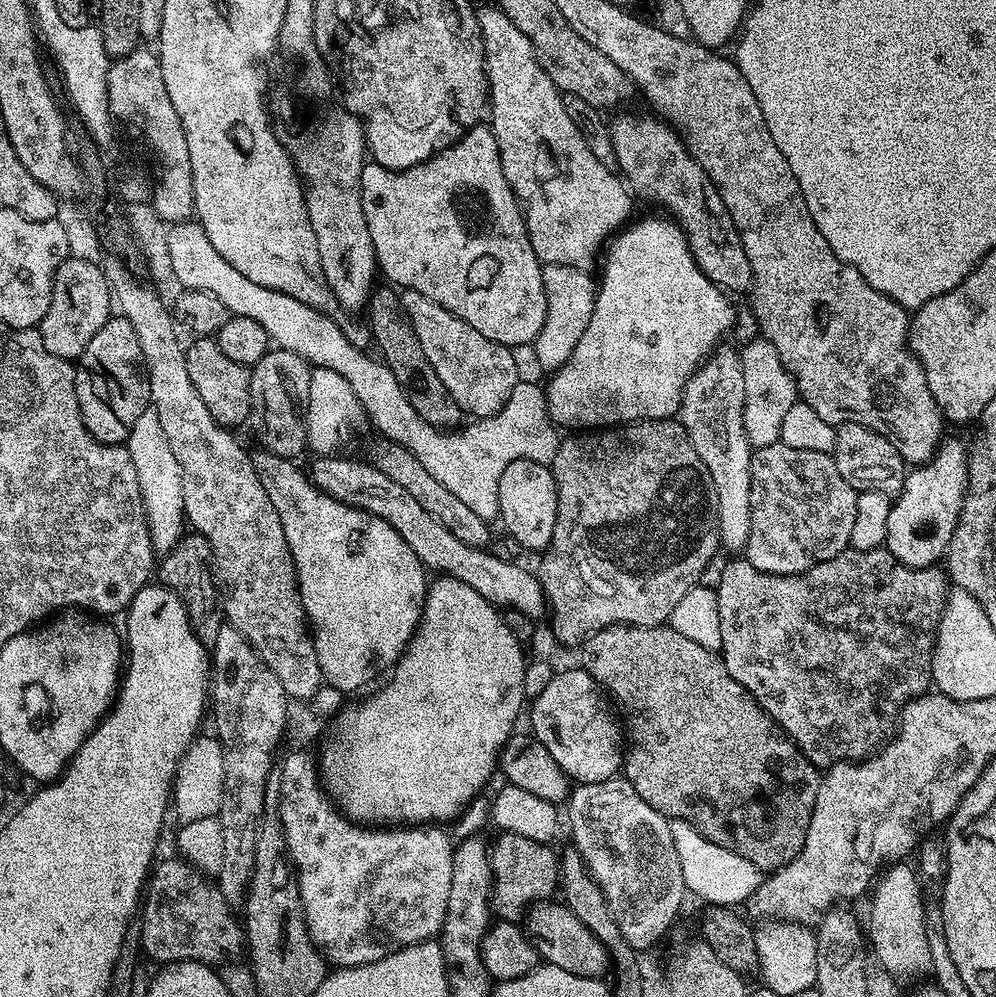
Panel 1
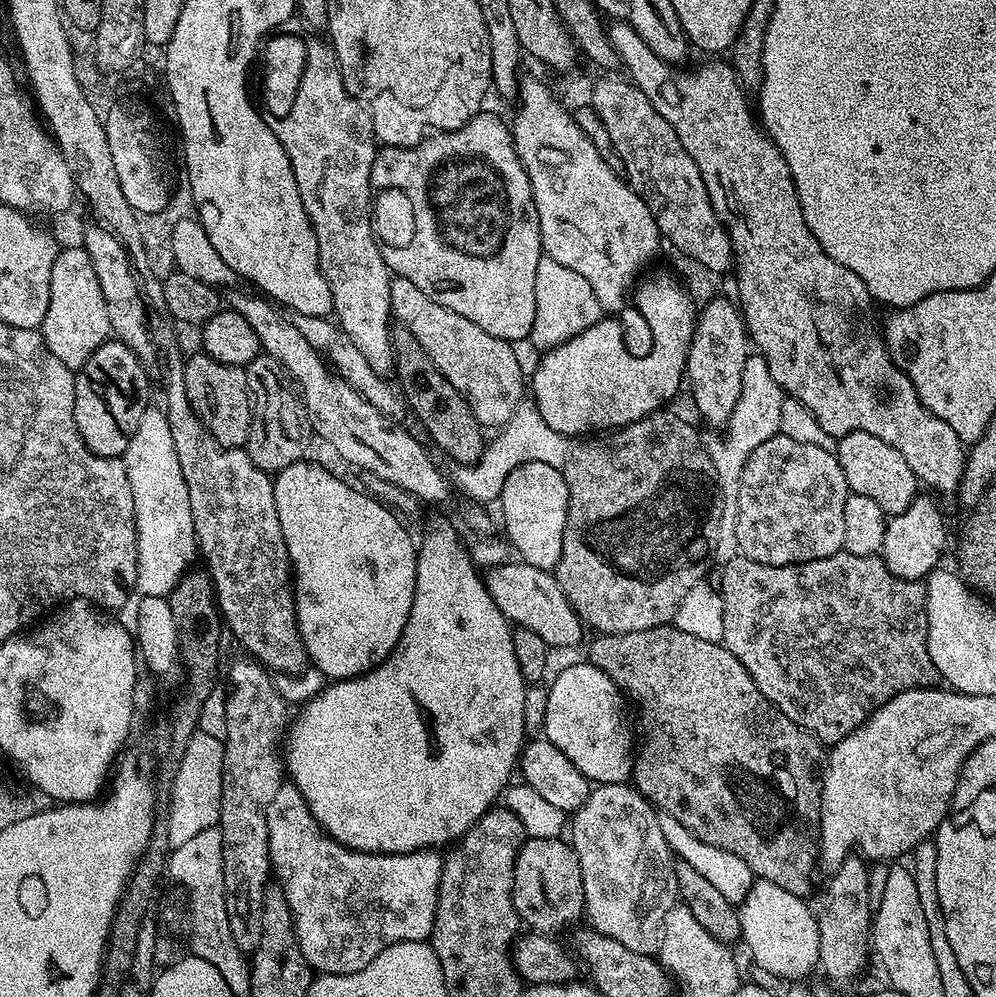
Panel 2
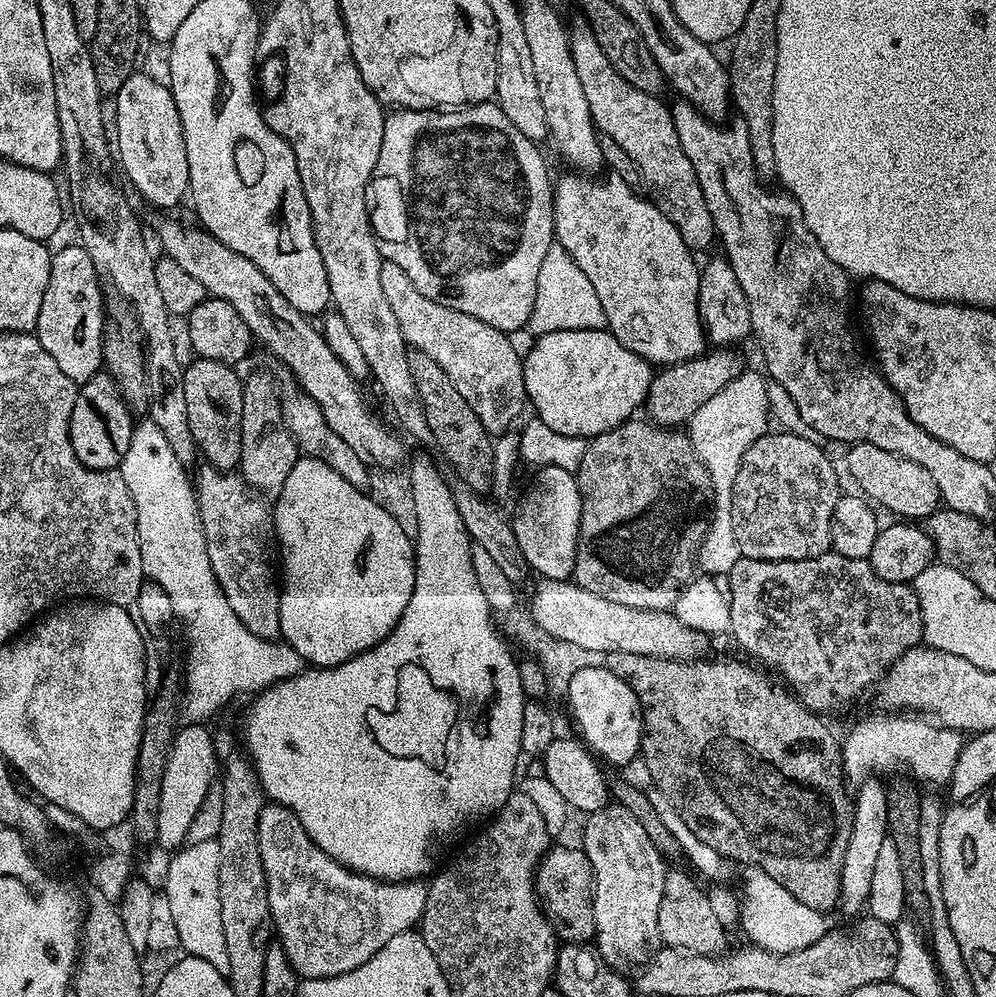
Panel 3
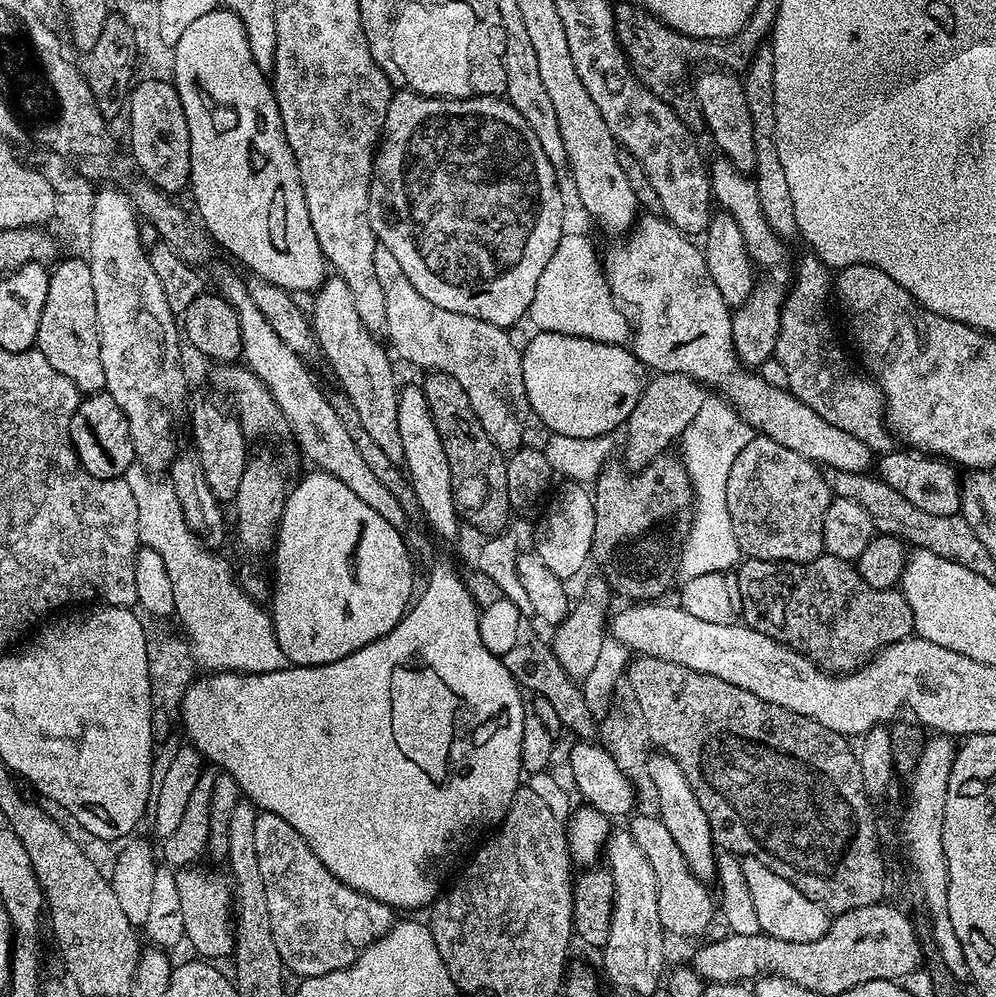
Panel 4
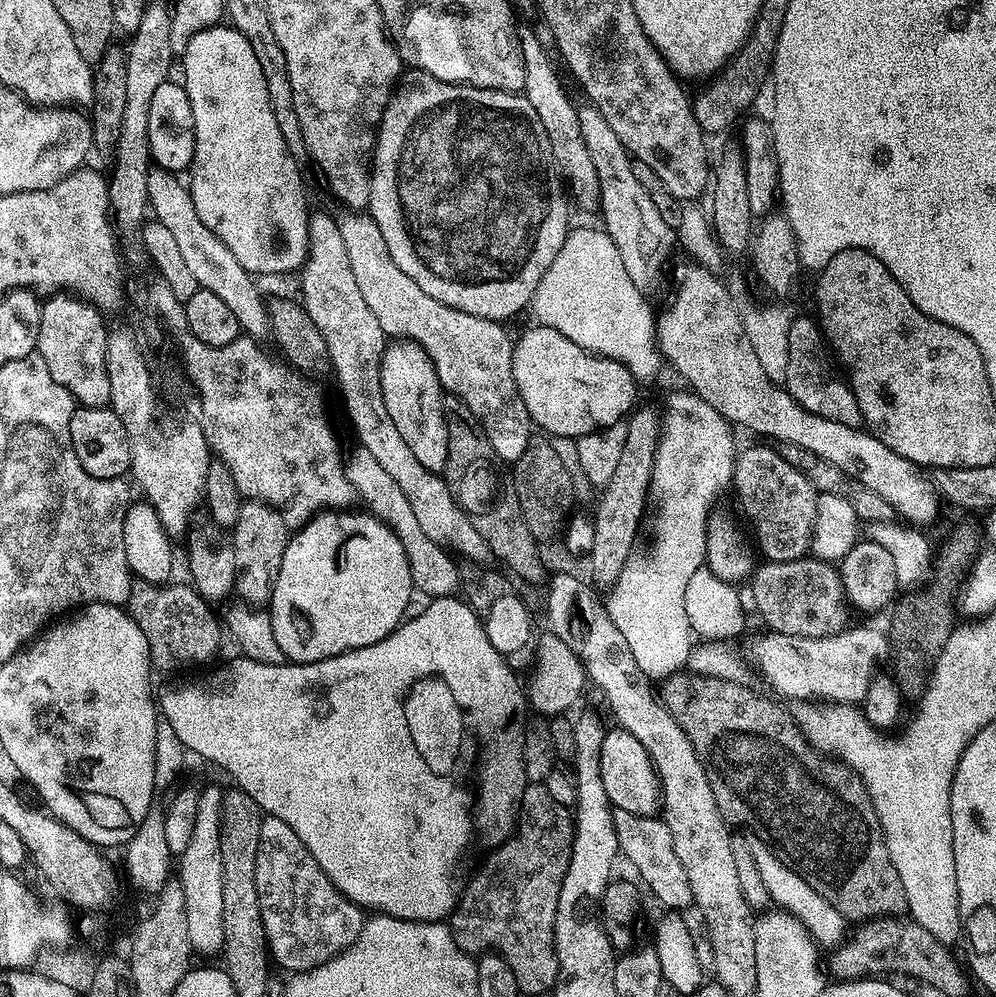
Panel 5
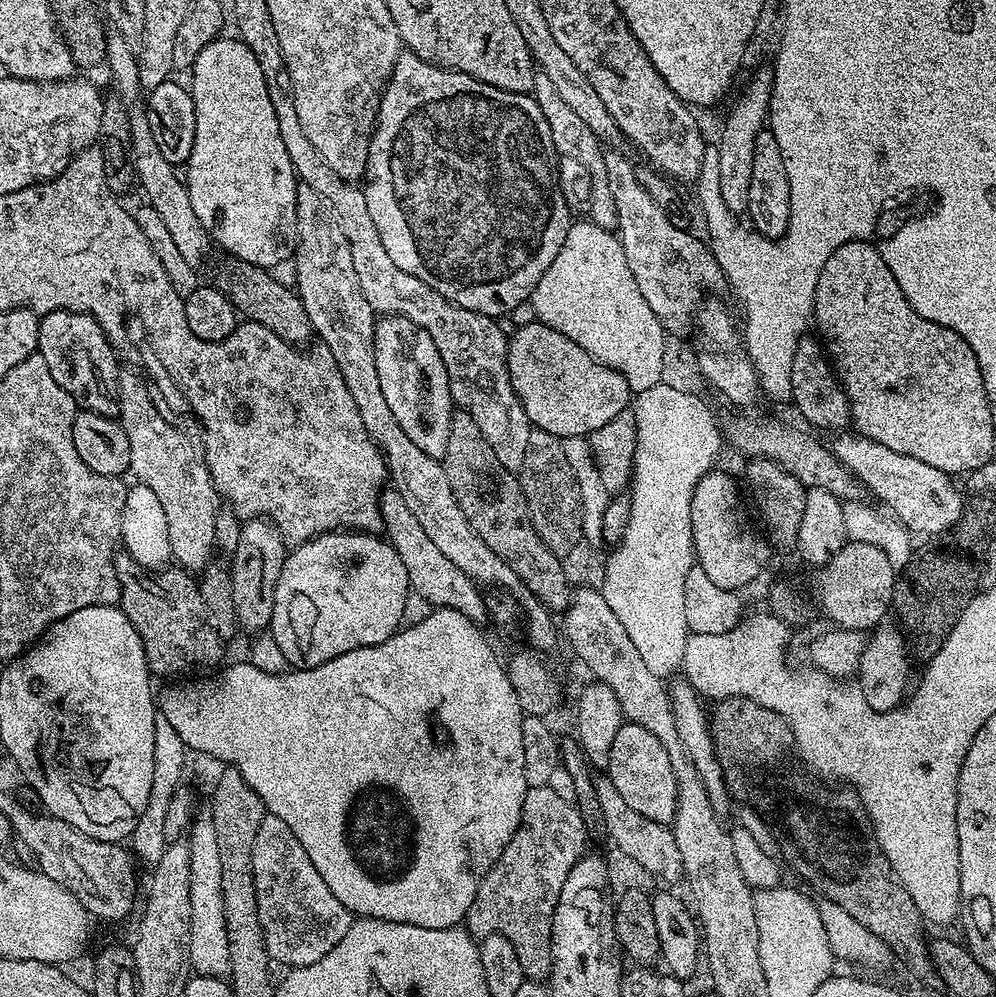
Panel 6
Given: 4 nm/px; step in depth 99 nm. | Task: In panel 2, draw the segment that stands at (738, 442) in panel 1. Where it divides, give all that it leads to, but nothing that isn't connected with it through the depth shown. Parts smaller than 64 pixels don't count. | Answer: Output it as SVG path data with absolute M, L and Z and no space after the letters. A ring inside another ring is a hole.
M712 300L699 309L696 318L696 329L692 332L692 341L688 351L686 365L686 384L692 387L692 400L696 403L696 412L708 424L713 424L716 430L723 429L730 414L734 414L734 406L738 404L738 394L742 394L742 370L750 355L750 337L748 328L739 307L728 300Z

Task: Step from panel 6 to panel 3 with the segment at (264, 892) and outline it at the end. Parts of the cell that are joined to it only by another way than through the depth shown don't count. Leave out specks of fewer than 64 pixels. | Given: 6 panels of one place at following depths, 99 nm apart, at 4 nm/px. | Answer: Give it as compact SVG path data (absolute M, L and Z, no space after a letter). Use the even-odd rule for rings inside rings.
M268 802L262 814L258 814L258 850L262 854L262 870L266 874L275 939L297 977L305 981L358 970L358 966L362 966L362 962L370 962L370 958L374 958L374 954L378 954L390 938L413 931L424 917L428 890L420 880L376 880L373 876L352 872L318 847L310 834L306 834L302 822L298 822L286 806Z

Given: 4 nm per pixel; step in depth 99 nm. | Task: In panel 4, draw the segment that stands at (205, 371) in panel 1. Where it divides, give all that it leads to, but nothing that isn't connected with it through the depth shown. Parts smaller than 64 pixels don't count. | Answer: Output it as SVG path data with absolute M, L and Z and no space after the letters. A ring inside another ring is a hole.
M196 400L192 404L192 444L194 455L206 474L206 486L214 490L214 498L222 502L235 501L238 485L242 482L242 470L250 455L249 441L240 429L240 422L227 407L219 408L212 400Z

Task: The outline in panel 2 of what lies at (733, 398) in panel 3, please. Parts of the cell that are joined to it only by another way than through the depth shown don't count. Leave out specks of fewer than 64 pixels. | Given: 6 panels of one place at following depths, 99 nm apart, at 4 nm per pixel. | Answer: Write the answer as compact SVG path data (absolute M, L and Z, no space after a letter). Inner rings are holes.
M749 355L746 366L742 370L742 394L738 394L738 404L734 406L734 414L730 414L727 424L722 429L724 440L716 440L710 444L710 455L716 471L716 482L720 489L722 507L720 509L720 533L714 553L717 561L733 560L738 554L736 546L736 511L738 510L738 486L740 475L748 461L748 453L758 450L762 442L774 438L780 431L781 409L785 399L774 378L770 378L770 370L763 356Z

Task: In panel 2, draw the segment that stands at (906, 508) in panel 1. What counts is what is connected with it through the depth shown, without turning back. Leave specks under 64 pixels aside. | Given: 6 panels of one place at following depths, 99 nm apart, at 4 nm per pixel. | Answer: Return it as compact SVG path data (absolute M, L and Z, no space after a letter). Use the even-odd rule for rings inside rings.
M917 495L908 509L888 520L878 555L886 570L898 578L923 581L943 561L940 559L944 556L944 543L948 540L944 533L944 516L939 506L931 500L933 497L928 496Z

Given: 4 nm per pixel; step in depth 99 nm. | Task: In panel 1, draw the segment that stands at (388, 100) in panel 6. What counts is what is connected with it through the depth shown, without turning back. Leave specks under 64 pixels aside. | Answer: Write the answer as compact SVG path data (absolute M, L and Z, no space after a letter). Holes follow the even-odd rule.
M480 122L466 133L466 135L456 141L449 148L443 148L429 160L423 160L421 164L416 164L412 168L401 168L393 170L383 168L375 162L365 163L360 179L360 197L362 198L362 210L370 230L370 238L374 242L376 251L376 263L379 271L397 289L426 294L438 306L450 310L462 322L474 326L478 334L490 338L490 342L498 342L513 350L519 349L519 344L531 345L535 341L538 330L542 330L542 322L546 322L546 290L542 286L542 265L534 254L534 246L530 246L528 231L524 225L524 213L516 195L512 193L510 182L506 182L506 174L502 174L502 162L498 154L498 142L494 138L491 127L487 123Z

